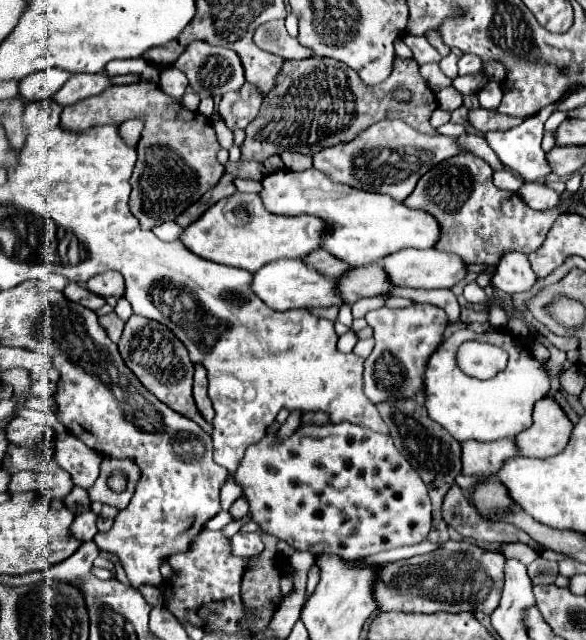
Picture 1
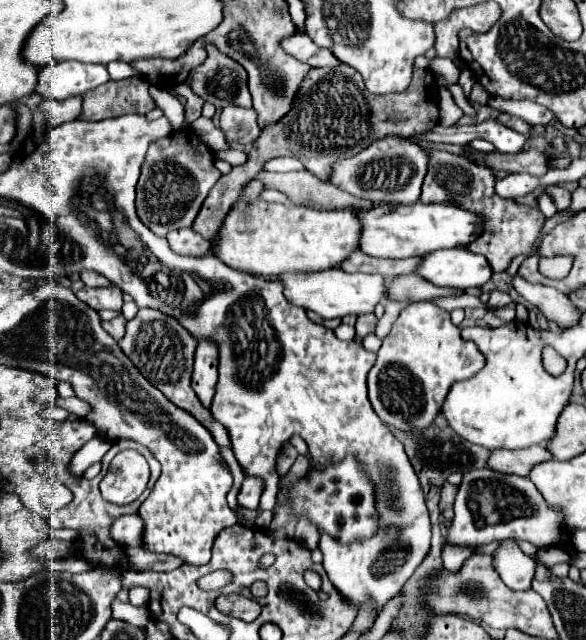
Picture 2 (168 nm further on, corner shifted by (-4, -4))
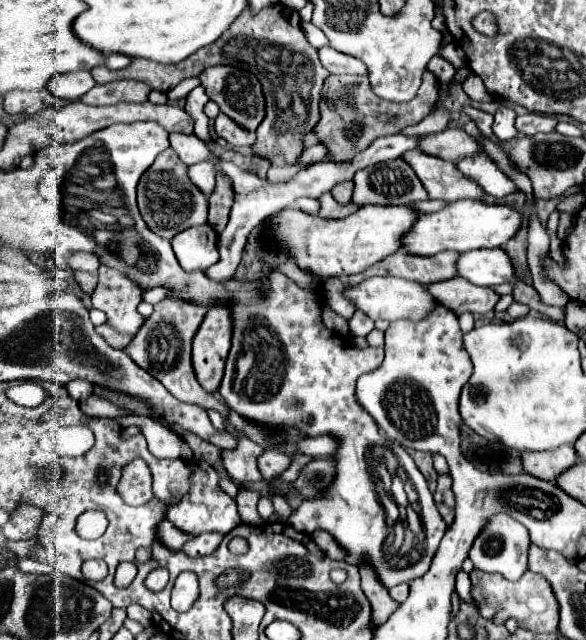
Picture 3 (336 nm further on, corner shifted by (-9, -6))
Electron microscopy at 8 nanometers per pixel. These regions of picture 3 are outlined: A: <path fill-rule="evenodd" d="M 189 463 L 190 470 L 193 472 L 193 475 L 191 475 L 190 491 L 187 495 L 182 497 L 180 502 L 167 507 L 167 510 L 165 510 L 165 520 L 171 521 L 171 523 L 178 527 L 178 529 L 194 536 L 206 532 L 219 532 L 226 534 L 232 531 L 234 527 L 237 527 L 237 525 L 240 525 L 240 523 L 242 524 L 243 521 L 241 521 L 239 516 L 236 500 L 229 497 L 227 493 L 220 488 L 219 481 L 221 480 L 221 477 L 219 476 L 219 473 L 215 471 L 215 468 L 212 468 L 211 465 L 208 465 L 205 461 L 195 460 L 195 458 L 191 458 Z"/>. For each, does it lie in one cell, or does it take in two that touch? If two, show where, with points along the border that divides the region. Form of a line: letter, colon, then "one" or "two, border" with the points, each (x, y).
A: one

